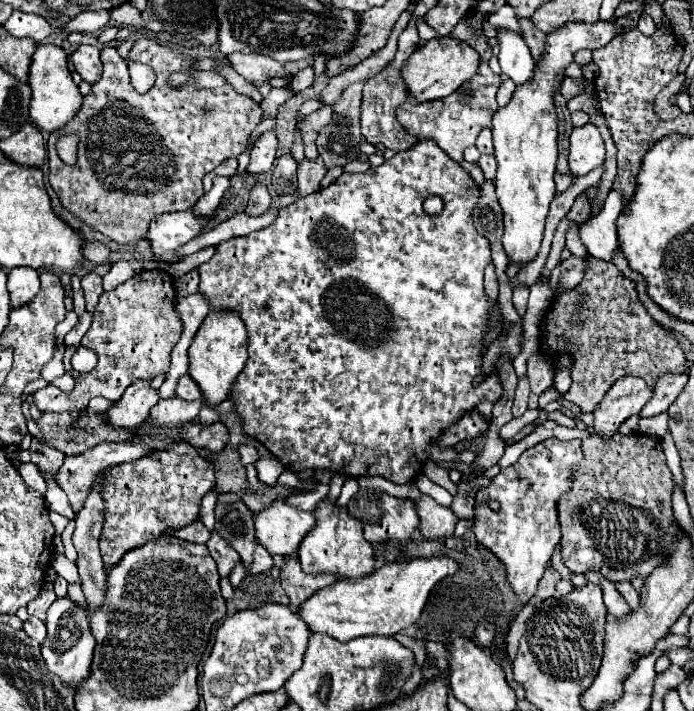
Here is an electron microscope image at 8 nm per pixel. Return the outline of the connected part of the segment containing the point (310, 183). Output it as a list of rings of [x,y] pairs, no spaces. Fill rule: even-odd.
[[[303,158],[303,162],[299,164],[299,192],[303,196],[319,190],[319,182],[323,180],[327,168],[323,164],[321,158],[315,158],[315,160],[307,160]]]

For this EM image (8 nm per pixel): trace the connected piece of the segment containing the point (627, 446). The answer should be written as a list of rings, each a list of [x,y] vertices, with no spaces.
[[[617,432],[609,442],[603,442],[593,434],[581,442],[581,448],[585,458],[573,470],[571,492],[563,494],[557,506],[559,524],[563,530],[563,564],[575,574],[597,570],[611,582],[631,580],[635,576],[645,578],[653,568],[659,566],[659,562],[663,562],[663,558],[667,558],[671,552],[671,542],[677,538],[677,528],[671,526],[673,476],[667,468],[661,442],[651,436]]]

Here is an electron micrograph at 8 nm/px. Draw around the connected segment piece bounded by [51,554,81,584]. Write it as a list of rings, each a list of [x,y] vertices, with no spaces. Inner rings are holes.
[[[55,554],[51,566],[55,568],[55,572],[65,578],[67,584],[81,584],[79,582],[79,572],[77,572],[77,564],[75,562],[69,562],[63,554]]]

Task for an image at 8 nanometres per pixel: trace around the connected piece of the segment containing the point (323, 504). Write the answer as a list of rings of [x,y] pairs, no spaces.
[[[321,500],[313,510],[317,524],[303,538],[297,556],[307,574],[331,572],[339,576],[369,576],[375,570],[373,546],[363,536],[363,526],[353,518],[347,508],[339,508],[335,502]]]

